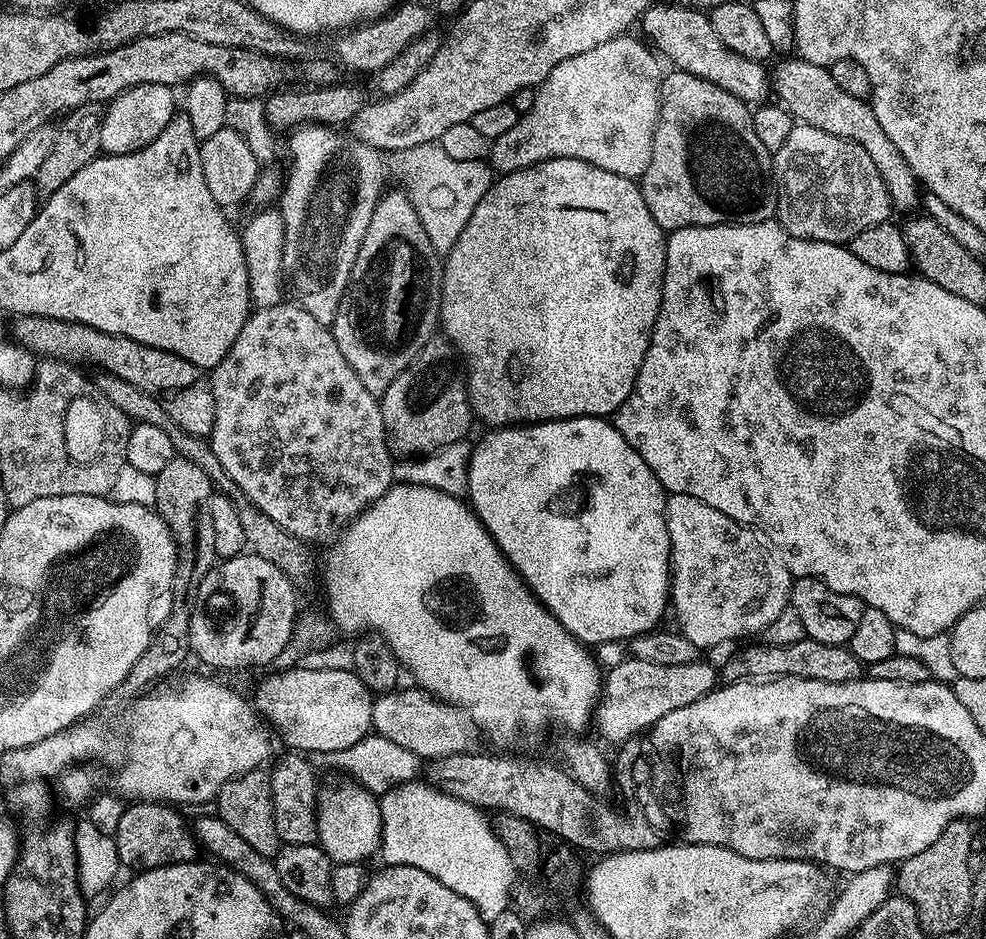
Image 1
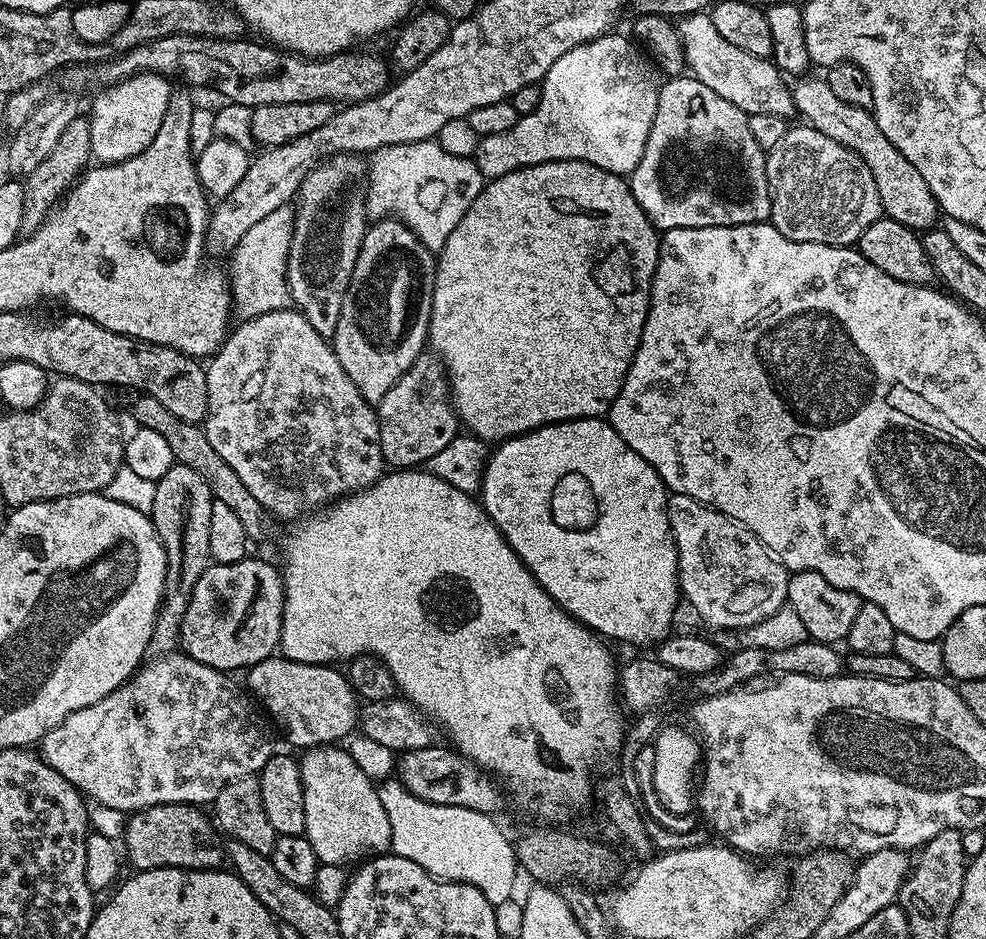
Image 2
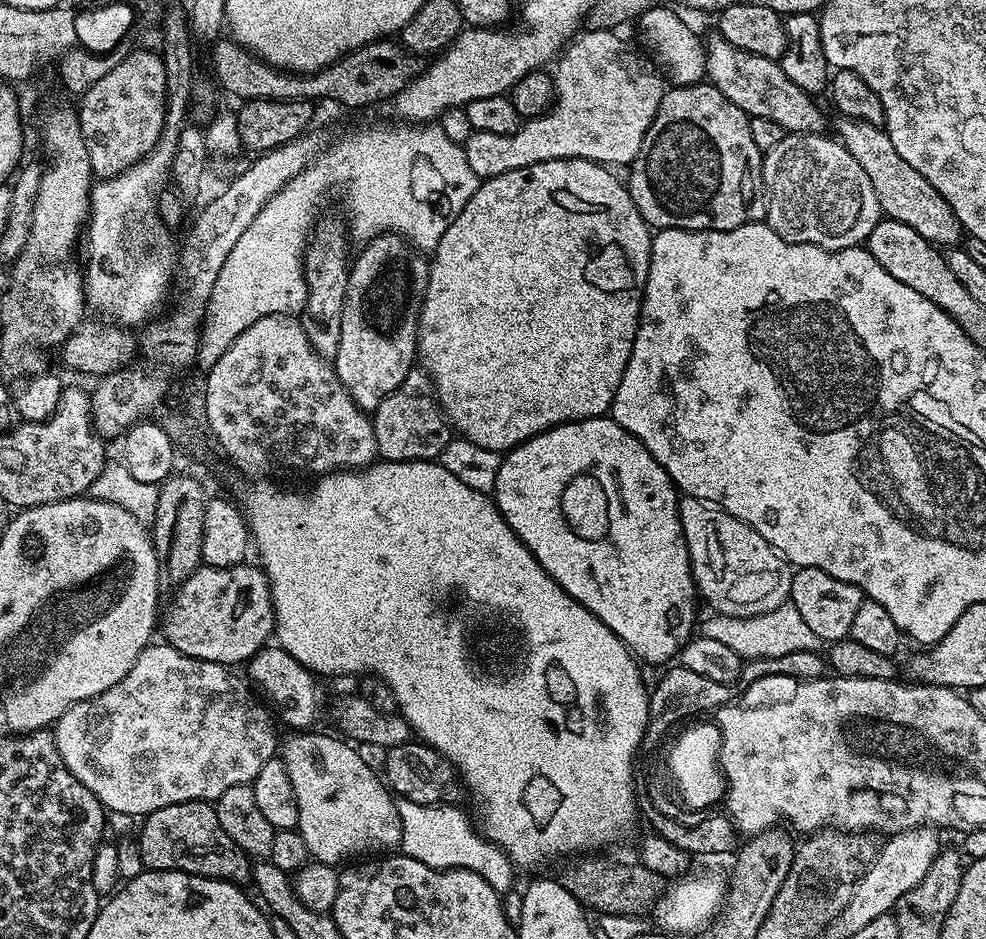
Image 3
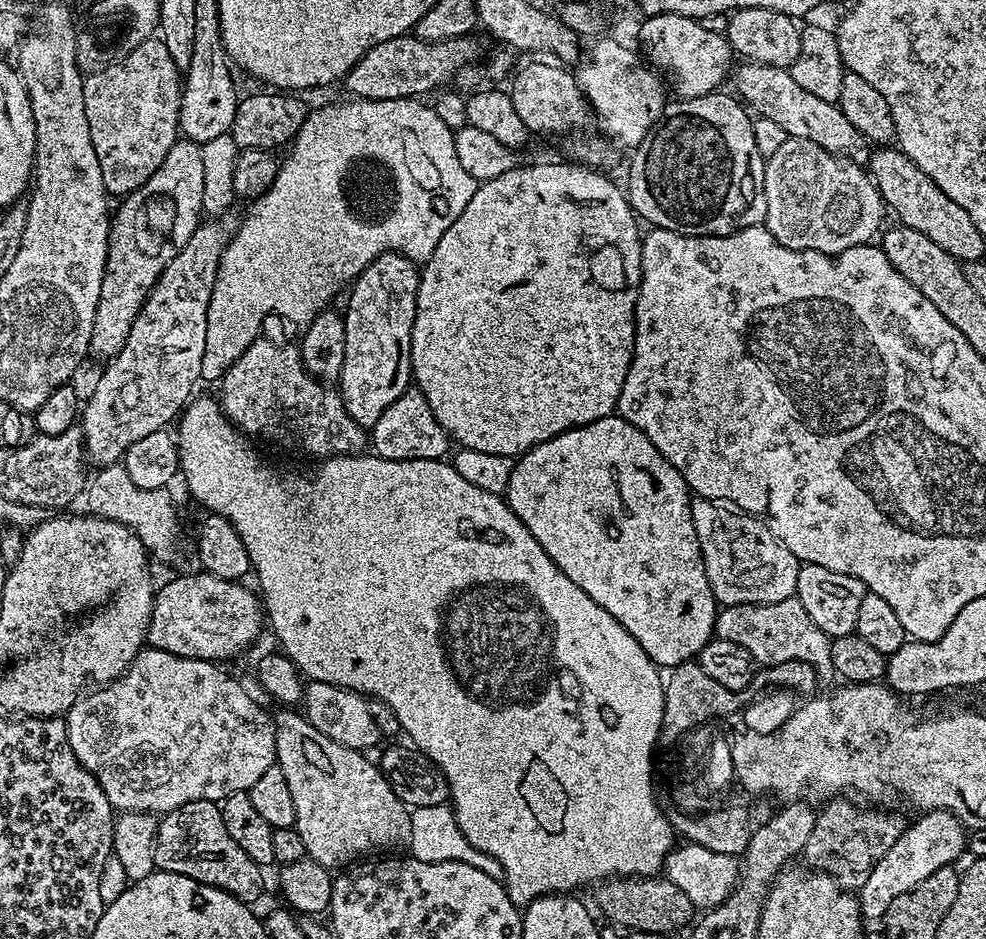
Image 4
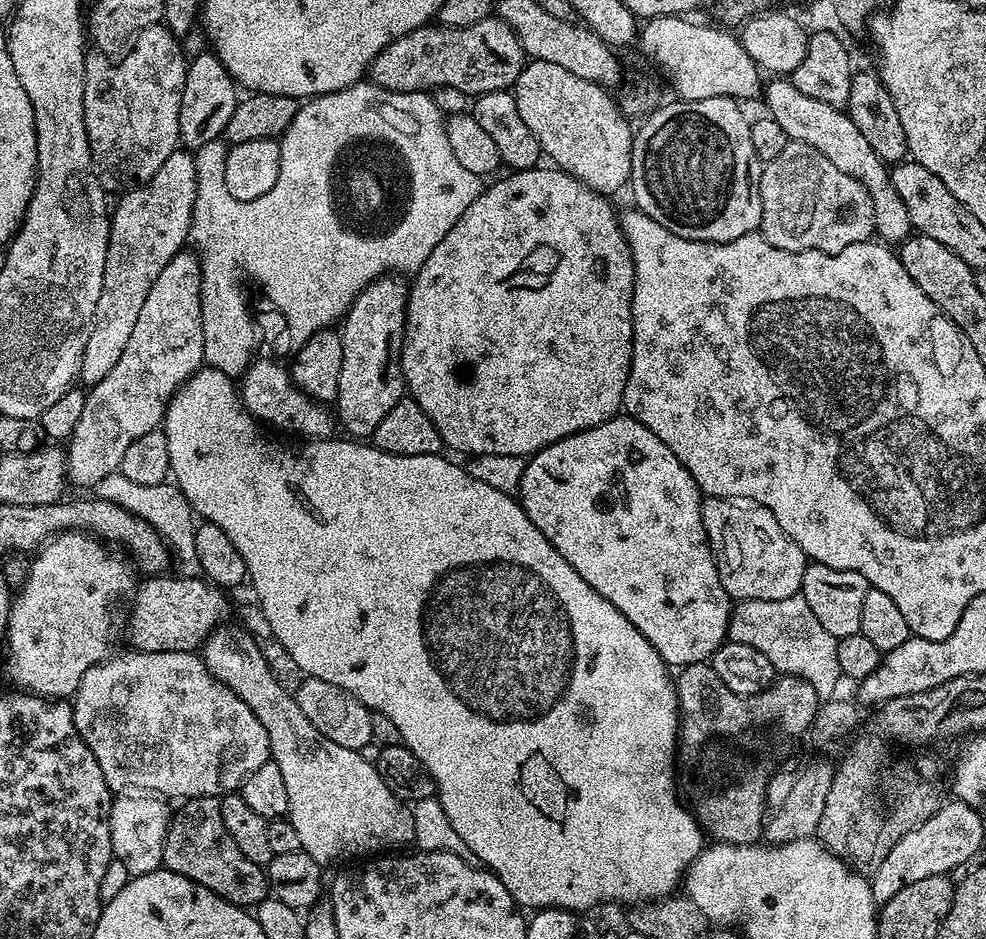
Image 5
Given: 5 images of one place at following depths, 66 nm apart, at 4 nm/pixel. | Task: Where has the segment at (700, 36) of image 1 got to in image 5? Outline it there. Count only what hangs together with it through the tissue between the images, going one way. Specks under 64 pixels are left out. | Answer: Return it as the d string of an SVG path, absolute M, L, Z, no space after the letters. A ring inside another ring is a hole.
M772 78L769 80L772 81L769 84L767 81L762 92L762 101L764 100L765 106L768 107L765 108L767 115L772 116L774 122L778 122L778 126L782 126L782 130L786 130L789 141L803 140L805 144L814 146L814 150L818 150L818 154L823 154L825 158L830 158L830 163L838 166L838 170L842 170L842 174L850 174L850 178L862 182L866 194L870 196L874 210L875 235L884 242L893 242L892 240L903 242L913 235L914 229L910 222L910 214L906 214L906 206L903 205L902 198L898 198L898 190L892 184L889 165L885 164L882 158L878 158L878 154L874 154L870 142L866 142L866 137L858 131L858 126L854 126L847 111L830 102L818 102L818 98L810 98L810 94L802 94L802 90L798 90L798 86L794 86L791 79Z

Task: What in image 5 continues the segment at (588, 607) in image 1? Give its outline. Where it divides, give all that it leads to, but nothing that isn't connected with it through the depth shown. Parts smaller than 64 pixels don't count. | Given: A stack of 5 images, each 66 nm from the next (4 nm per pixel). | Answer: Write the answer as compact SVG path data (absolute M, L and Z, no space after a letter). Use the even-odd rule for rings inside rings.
M617 414L598 426L576 432L573 436L562 438L536 452L524 465L518 499L526 510L530 522L534 522L534 526L538 526L542 534L546 534L550 546L554 546L554 550L558 550L558 554L562 554L562 558L566 558L566 562L570 562L570 566L574 566L574 570L578 570L578 574L582 574L582 578L586 578L586 582L590 582L590 586L594 586L594 590L602 594L602 598L618 606L618 610L622 610L622 614L626 614L626 618L634 622L634 626L650 642L650 646L658 650L665 664L679 670L688 664L711 661L712 655L728 639L728 619L732 617L734 601L722 586L720 572L716 569L716 557L708 544L708 535L704 529L700 509L702 503L700 487L694 482L690 470L686 470L686 466L682 466L682 462L674 458L670 446L666 446L666 442L662 442L658 434L650 434L650 430L642 426L642 422L627 414Z

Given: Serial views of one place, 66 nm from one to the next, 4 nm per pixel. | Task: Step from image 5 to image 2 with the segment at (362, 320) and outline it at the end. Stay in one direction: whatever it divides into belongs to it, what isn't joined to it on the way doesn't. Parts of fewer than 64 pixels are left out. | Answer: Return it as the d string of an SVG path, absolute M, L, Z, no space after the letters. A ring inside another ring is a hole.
M395 218L377 219L364 233L364 241L358 250L358 262L354 262L354 274L342 302L342 314L338 318L338 330L330 338L342 370L350 374L350 382L358 386L362 398L373 406L379 406L390 386L410 370L410 366L425 351L428 344L428 327L434 302L437 257L416 237L414 230Z

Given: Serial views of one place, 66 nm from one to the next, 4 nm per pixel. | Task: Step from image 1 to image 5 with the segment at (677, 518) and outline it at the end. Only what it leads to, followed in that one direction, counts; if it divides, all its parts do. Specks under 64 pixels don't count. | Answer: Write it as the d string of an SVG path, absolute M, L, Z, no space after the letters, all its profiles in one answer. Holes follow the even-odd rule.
M704 496L700 509L708 544L716 557L720 581L733 601L777 600L790 598L799 593L806 567L804 551L793 540L788 539L769 508L754 504L751 500L723 500L720 496Z

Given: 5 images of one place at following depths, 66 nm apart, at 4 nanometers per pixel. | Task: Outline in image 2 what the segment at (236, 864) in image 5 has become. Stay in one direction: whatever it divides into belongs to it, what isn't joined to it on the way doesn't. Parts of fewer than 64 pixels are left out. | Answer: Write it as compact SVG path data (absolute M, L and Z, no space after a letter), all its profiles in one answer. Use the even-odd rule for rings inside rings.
M163 804L131 813L124 828L124 844L122 840L127 863L129 860L136 872L155 868L219 869L225 863L226 848L215 823L200 812L203 811L194 804Z

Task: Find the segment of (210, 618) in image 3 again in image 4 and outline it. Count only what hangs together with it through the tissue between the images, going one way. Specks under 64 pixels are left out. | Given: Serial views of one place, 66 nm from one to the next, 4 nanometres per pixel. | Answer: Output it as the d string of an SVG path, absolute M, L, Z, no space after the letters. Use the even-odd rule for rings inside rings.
M196 570L193 576L180 575L184 574L174 575L176 577L173 580L168 580L161 588L159 585L155 589L152 617L148 623L147 643L151 647L182 658L225 662L259 638L260 627L265 627L266 624L266 608L261 597L253 589L252 593L247 588L247 583L218 578L203 570Z

